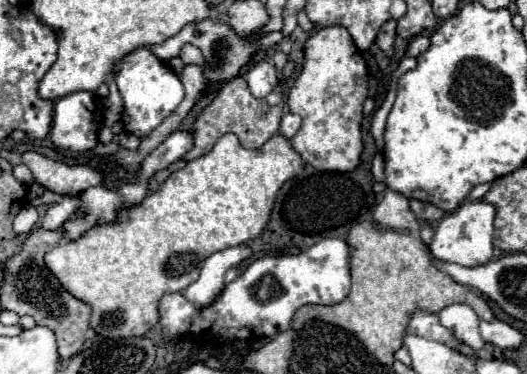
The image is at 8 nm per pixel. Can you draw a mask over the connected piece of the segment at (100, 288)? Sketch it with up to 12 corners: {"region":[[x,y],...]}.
{"region":[[234,133],[44,257],[92,329],[142,337],[304,171]]}

